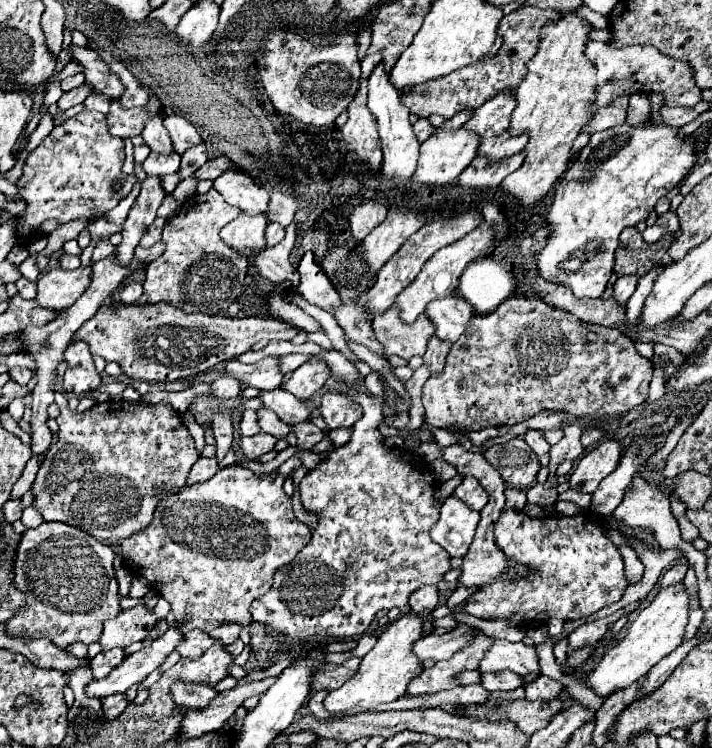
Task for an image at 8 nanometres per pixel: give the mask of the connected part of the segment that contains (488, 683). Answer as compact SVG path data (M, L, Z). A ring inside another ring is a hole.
M499 671L499 673L481 673L483 675L483 687L487 691L515 691L517 687L525 687L527 681L523 681L521 675L511 671Z

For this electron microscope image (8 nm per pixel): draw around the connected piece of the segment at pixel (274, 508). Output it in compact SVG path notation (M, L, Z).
M237 465L223 467L211 479L185 485L177 493L161 499L151 523L127 541L121 541L121 555L131 573L145 577L149 585L171 603L171 611L165 617L169 625L181 623L183 633L191 629L211 633L221 623L253 623L249 613L251 603L271 589L273 573L291 563L311 539L311 529L295 519L283 483L285 477L277 471L259 475Z

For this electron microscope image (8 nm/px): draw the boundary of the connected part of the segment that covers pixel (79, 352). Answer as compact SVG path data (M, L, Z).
M83 343L69 345L63 359L67 363L67 371L63 377L63 389L67 395L81 399L99 387L101 377L95 371L87 345Z

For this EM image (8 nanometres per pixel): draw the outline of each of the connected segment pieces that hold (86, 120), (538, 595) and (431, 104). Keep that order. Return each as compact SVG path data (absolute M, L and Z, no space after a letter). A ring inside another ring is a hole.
M83 109L79 115L67 119L65 123L55 125L55 129L41 141L41 145L27 155L23 163L23 175L15 183L19 193L9 199L23 199L27 203L25 213L17 217L17 239L21 239L23 245L37 241L37 237L43 235L43 223L49 219L63 225L75 219L93 221L109 213L121 199L131 193L131 187L135 183L135 177L125 177L121 173L123 161L123 139L113 137L107 131L105 117L101 117L99 111ZM117 179L123 179L123 189L119 193L113 193L111 185Z
M503 507L497 523L495 523L495 543L507 557L515 557L515 561L527 561L531 567L535 567L535 577L527 577L527 581L495 581L491 585L481 587L481 591L473 593L465 605L465 613L481 617L481 619L505 619L507 623L515 627L537 627L553 617L563 621L573 619L585 619L605 605L617 603L621 595L625 593L625 587L629 585L623 571L623 559L617 551L617 547L603 535L603 519L595 517L593 513L577 515L577 517L565 517L565 515L551 515L541 519L531 519L525 513L517 509Z
M523 5L521 9L505 15L497 29L497 35L503 37L503 45L495 57L479 59L463 69L457 69L455 73L417 85L413 87L413 91L401 95L401 103L417 117L443 115L449 119L467 105L475 109L487 99L495 97L495 93L519 87L519 81L523 81L525 77L525 63L537 53L539 31L547 21L555 21L555 17L561 17L561 13L557 13L555 9L537 9L533 5Z

